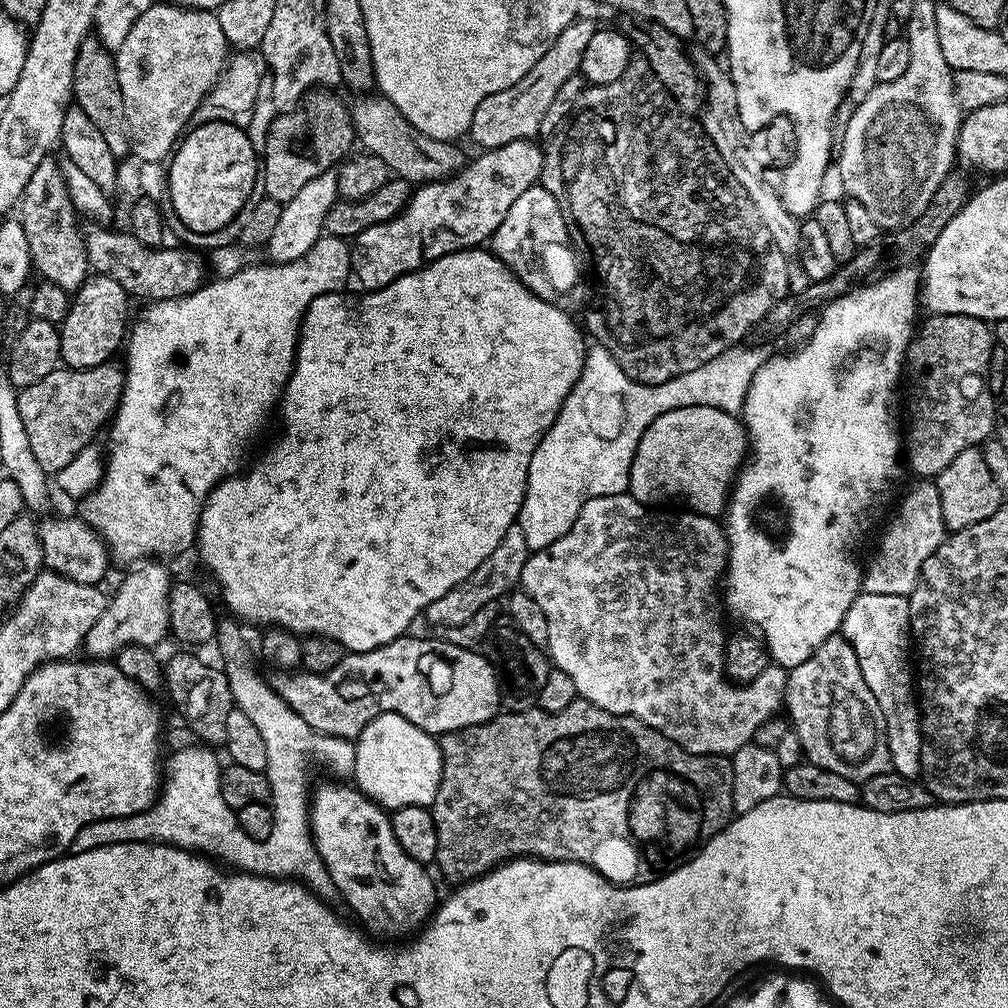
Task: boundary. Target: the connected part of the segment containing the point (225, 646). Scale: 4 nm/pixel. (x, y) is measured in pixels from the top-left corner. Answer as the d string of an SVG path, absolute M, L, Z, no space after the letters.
M234 618L219 619L216 623L216 644L222 660L222 670L227 674L230 682L230 690L233 705L239 712L244 713L250 722L254 723L265 740L266 768L265 776L270 782L272 799L270 807L274 814L274 830L270 830L270 838L255 840L238 826L238 818L234 809L222 802L222 790L220 789L220 774L222 764L216 761L216 756L209 747L180 748L172 757L167 757L166 771L162 776L162 787L156 797L156 803L149 806L144 812L122 818L110 818L109 820L96 820L88 824L74 838L71 846L72 852L85 852L94 850L98 846L110 846L111 844L173 844L176 848L185 848L188 852L211 858L221 865L238 872L249 872L252 876L268 876L272 880L291 880L299 882L306 888L312 889L317 896L328 898L333 895L332 879L318 854L316 844L312 840L312 826L310 823L310 787L304 781L304 767L308 760L321 764L324 768L337 768L344 774L351 773L354 766L354 754L356 745L351 739L343 736L328 736L324 732L314 730L301 716L294 714L290 706L276 693L271 683L267 682L248 665L238 660L248 660L255 655L259 641L259 633L253 630L251 625L239 622Z

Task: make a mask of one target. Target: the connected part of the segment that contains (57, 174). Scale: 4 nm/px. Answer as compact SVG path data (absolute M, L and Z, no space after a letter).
M43 160L38 170L30 174L30 182L26 182L26 190L20 195L18 213L24 227L22 240L30 246L33 269L41 272L39 275L43 279L54 282L54 286L62 286L62 290L74 294L90 275L88 255L81 221L64 181L63 167L59 163L56 165L54 160Z

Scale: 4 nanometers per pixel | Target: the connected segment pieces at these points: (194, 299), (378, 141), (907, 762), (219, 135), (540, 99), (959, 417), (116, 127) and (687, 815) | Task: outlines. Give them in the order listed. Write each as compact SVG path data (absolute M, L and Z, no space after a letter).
M321 235L320 240L309 250L303 260L296 260L292 264L273 264L264 262L261 268L246 268L252 265L260 256L254 248L246 248L244 245L233 242L216 247L208 254L209 269L220 278L205 283L197 292L191 292L189 296L179 296L173 300L154 300L140 312L136 325L131 325L126 336L126 352L128 348L128 364L124 373L124 393L120 399L120 407L111 421L112 441L106 448L106 467L103 476L95 489L79 501L79 519L85 520L99 536L103 536L108 545L108 554L113 561L121 560L124 566L131 566L141 558L165 558L164 556L176 556L179 552L191 549L196 542L196 532L200 529L200 511L204 509L204 503L209 494L220 485L221 480L228 479L241 467L240 459L244 456L244 443L252 436L252 431L259 424L268 420L268 411L277 407L278 401L284 395L284 387L292 377L292 369L296 366L296 343L300 341L300 322L303 320L310 302L327 292L338 292L345 287L350 280L352 272L352 254L347 239Z
M364 94L355 105L351 105L352 126L356 129L356 140L364 143L365 153L382 158L389 173L399 179L407 180L409 185L433 184L436 180L449 180L464 169L466 155L459 143L439 140L422 134L408 119L384 96Z
M861 591L854 598L842 625L842 635L850 642L862 670L870 694L882 710L886 746L890 750L891 771L908 780L920 775L924 735L920 733L920 710L918 693L914 687L914 668L908 664L910 656L910 621L908 619L908 597L894 594L870 594Z
M226 121L210 122L189 131L179 141L166 168L167 199L172 199L177 218L192 232L222 231L245 211L255 184L257 187L258 154L250 146L247 131Z
M584 19L573 20L570 26L566 26L566 30L562 30L562 34L558 34L558 38L554 38L554 46L550 46L550 50L546 50L546 54L534 62L526 78L514 82L514 86L506 90L498 90L498 94L490 94L480 103L474 112L470 137L474 143L481 144L481 149L497 148L510 142L539 137L540 127L544 119L549 119L551 103L557 97L562 82L579 73L582 53L596 33L597 21Z
M932 314L927 317L929 320L917 327L912 341L908 344L908 355L906 357L906 384L908 380L908 428L906 424L906 435L902 440L902 448L906 453L906 464L917 472L917 477L934 478L942 470L946 470L946 466L950 466L950 462L954 462L954 458L958 458L958 454L962 454L962 450L974 448L983 445L984 441L993 435L996 427L996 405L997 401L992 396L990 390L987 389L987 370L990 362L990 354L994 345L994 332L985 321L967 316L966 314L942 314L941 316Z
M89 34L78 50L78 58L74 62L72 94L75 107L81 108L86 118L90 118L90 122L102 130L102 138L106 138L106 143L110 145L110 154L118 158L127 157L130 141L126 126L126 106L122 106L122 86L118 86L116 57L104 48L95 34Z
M576 699L570 702L570 706L566 706L566 710L558 710L557 712L544 712L538 706L533 706L524 712L505 712L501 711L499 714L492 717L491 720L475 724L474 726L466 726L459 728L453 732L443 733L438 740L440 746L440 753L444 759L442 766L442 778L438 786L438 794L434 798L434 802L430 805L430 811L434 818L434 826L438 834L438 850L436 851L436 858L434 861L435 867L440 867L440 872L448 880L453 880L453 885L459 886L467 881L475 880L478 876L483 876L485 872L492 871L493 868L517 858L535 858L538 860L572 860L576 864L586 864L588 867L595 870L598 875L603 876L605 880L609 880L611 884L617 886L635 886L638 884L651 884L652 881L664 875L665 872L672 871L680 864L684 863L689 856L697 851L698 845L709 840L715 832L719 832L725 824L728 823L730 817L733 815L732 810L732 766L727 759L718 756L695 756L685 750L679 748L674 741L666 738L658 730L654 730L650 726L646 726L641 720L635 720L633 716L619 716L618 714L610 714L606 710L602 710L598 706L594 706L588 700Z

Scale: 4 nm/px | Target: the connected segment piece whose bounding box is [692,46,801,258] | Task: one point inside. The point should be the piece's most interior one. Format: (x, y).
(745, 158)

